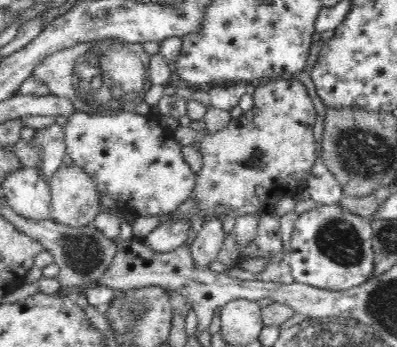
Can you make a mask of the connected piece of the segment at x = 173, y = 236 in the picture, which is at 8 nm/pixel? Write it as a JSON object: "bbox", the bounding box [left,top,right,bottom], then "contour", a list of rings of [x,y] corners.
{"bbox":[143,217,191,253],"contour":[[[176,217],[159,224],[146,238],[143,238],[143,243],[153,251],[167,253],[182,246],[191,233],[188,219]]]}

